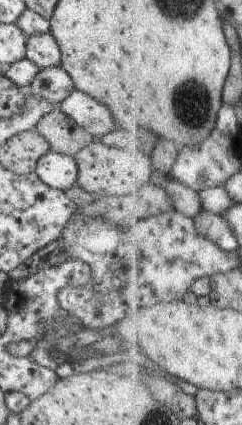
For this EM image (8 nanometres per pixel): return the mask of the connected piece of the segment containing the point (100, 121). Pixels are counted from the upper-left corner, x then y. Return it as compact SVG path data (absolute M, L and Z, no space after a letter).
M77 89L60 102L58 107L94 138L102 137L119 127L111 111L103 103Z

